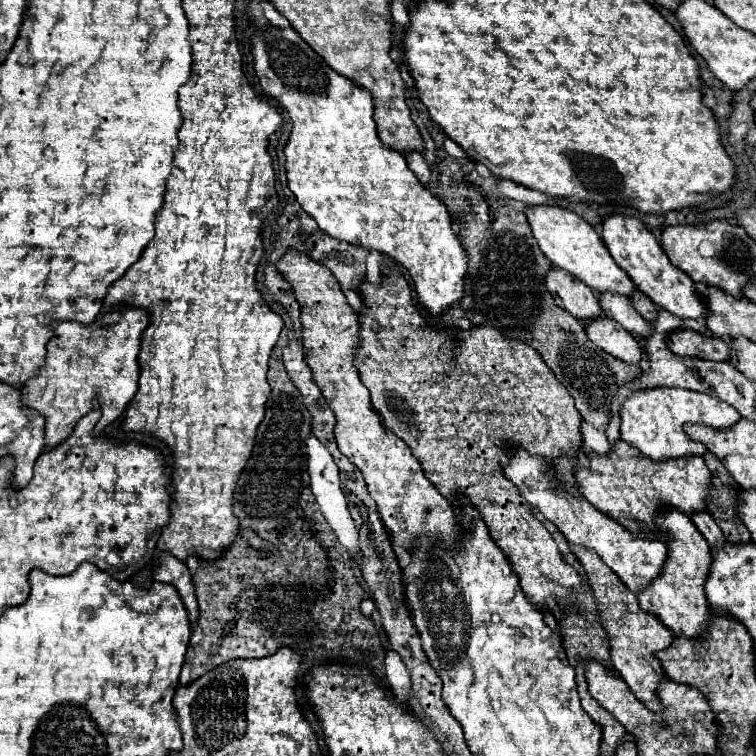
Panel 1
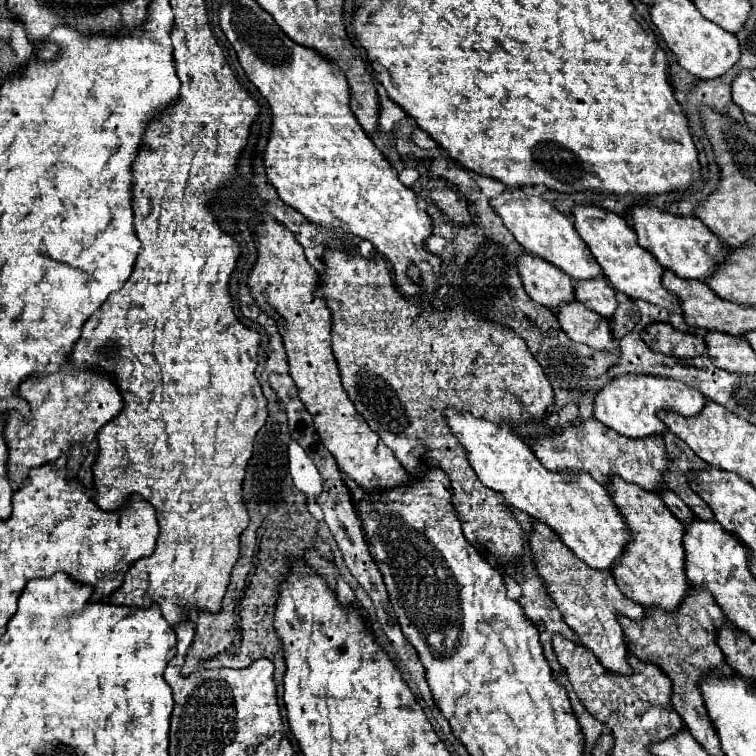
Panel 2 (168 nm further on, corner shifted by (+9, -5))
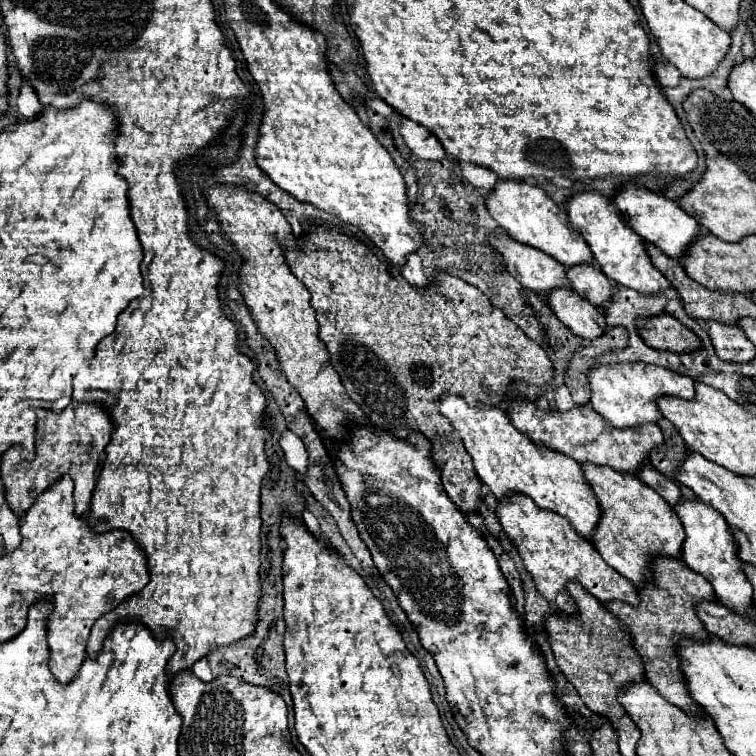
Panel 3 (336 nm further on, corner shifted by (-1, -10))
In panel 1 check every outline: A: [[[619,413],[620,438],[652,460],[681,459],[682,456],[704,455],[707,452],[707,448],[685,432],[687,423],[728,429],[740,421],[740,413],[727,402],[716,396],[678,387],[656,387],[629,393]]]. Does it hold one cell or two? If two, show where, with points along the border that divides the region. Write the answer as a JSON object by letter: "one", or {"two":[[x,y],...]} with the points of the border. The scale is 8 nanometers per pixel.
{"A":"one"}

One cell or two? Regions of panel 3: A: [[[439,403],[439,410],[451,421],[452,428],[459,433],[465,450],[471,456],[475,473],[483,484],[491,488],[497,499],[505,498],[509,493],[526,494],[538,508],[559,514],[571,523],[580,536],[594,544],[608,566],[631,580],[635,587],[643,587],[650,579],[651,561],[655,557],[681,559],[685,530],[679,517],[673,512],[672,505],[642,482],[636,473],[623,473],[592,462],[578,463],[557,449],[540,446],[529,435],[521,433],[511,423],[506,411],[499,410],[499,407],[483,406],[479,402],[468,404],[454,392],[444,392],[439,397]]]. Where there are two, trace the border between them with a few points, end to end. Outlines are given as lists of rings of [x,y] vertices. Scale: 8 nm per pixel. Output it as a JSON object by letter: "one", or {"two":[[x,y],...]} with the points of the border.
{"A":{"two":[[580,463],[580,469],[597,500],[600,511],[590,541]]}}

